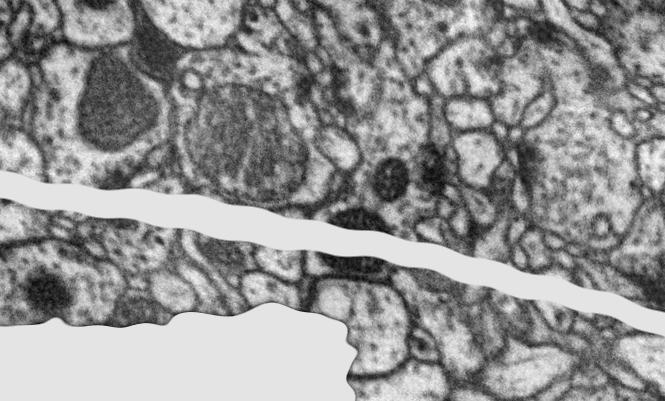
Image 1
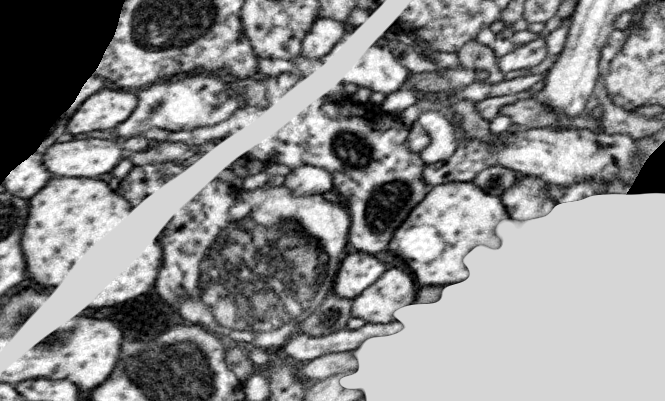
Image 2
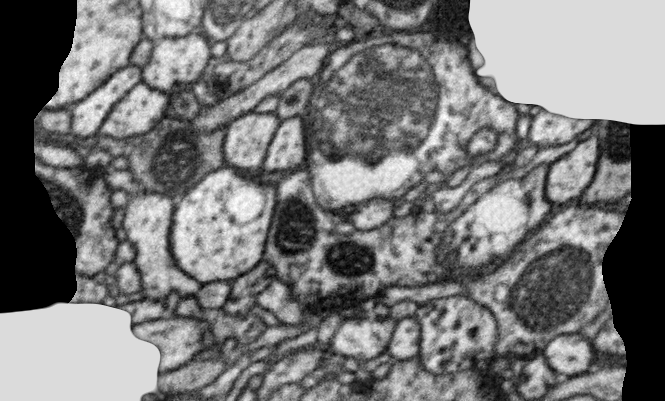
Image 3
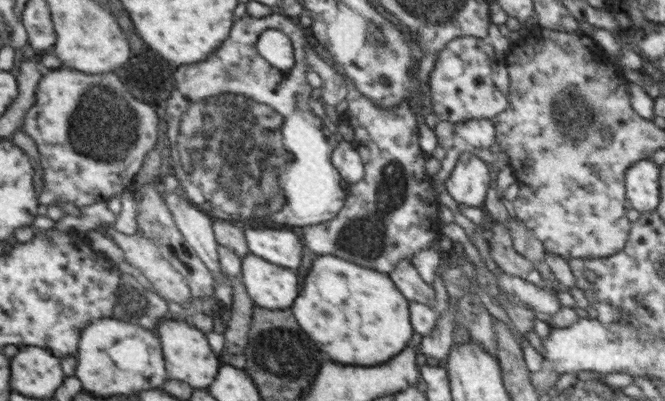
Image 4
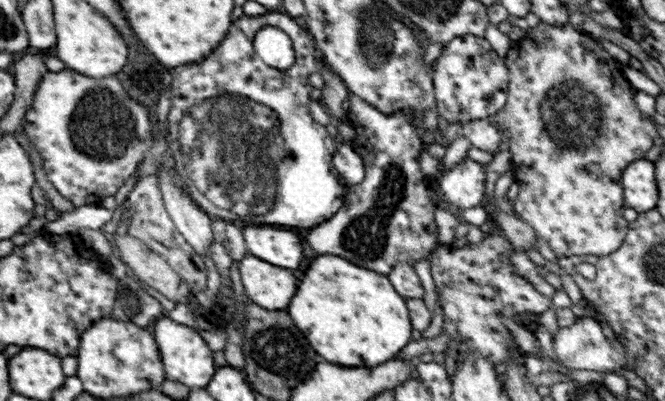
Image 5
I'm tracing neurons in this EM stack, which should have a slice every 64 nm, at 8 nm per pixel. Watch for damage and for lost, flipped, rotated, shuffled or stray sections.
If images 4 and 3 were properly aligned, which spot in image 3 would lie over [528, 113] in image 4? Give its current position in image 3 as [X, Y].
[424, 394]

